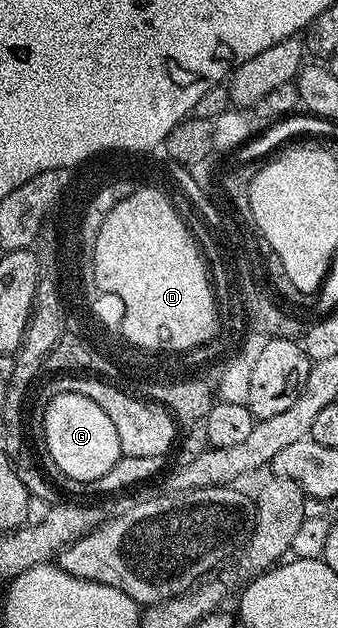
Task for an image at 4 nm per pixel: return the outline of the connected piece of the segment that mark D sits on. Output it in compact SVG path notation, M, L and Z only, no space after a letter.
M158 188L131 193L107 213L95 237L94 281L97 290L123 301L127 337L142 345L166 347L170 352L187 353L205 343L217 327L219 312L213 300L214 287L207 262L183 216L173 206L172 198Z

